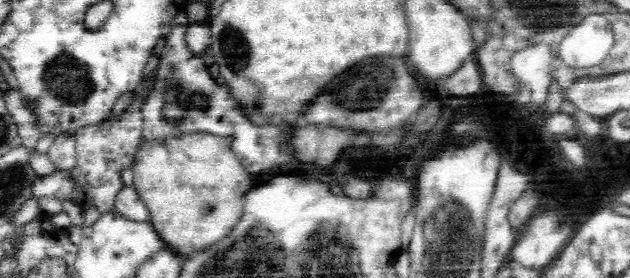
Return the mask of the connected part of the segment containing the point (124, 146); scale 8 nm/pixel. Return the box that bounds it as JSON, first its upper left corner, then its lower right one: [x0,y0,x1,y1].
[32,84,150,214]

